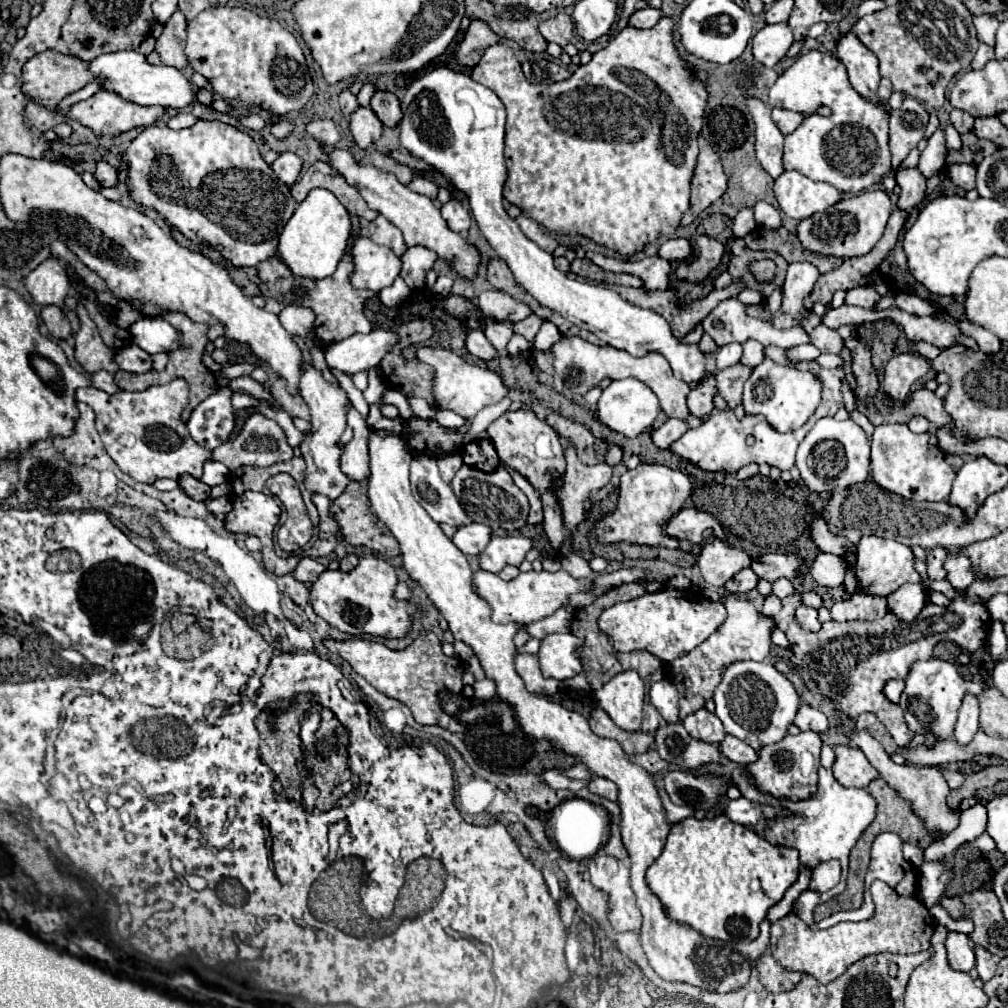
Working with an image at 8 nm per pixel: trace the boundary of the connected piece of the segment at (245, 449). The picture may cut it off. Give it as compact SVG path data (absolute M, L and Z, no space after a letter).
M260 412L252 414L246 420L246 424L244 424L244 428L236 440L226 442L220 448L214 448L214 460L226 464L230 470L236 470L236 468L246 466L246 464L248 466L270 466L270 464L276 464L282 460L290 460L292 456L294 456L294 450L288 444L286 434L280 428L280 424L274 422L272 418L260 414Z

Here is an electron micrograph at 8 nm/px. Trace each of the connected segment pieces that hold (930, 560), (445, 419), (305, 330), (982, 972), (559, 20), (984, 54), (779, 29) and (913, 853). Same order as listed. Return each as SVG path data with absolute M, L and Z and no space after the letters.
M932 548L926 554L926 572L932 580L942 580L946 576L946 572L942 572L942 562L946 558L946 550L944 548Z
M437 410L435 420L447 428L460 428L468 422L467 418L462 418L458 414L448 410Z
M290 304L284 306L282 312L278 314L282 326L290 332L290 334L300 334L300 336L310 336L312 328L314 328L314 312L310 308L298 306L298 304Z
M976 946L974 952L976 952L976 970L978 970L978 976L980 976L980 980L986 982L986 980L990 980L994 976L1000 958L994 956L994 954L990 954L982 946Z
M560 12L560 14L556 14L556 16L548 18L548 20L544 20L544 22L540 24L540 34L542 34L548 42L556 42L556 44L560 44L560 46L574 44L574 46L578 46L580 50L586 48L586 44L584 44L582 40L578 40L576 34L574 34L574 22L572 22L570 14L564 14L564 12Z
M980 44L978 52L974 54L974 60L972 60L972 68L982 68L988 60L994 58L994 48L988 46L988 44Z
M786 22L770 24L770 26L764 26L754 36L752 52L754 52L754 58L762 62L764 66L774 66L786 56L792 44L794 44L794 34L792 34L790 24Z
M904 844L904 858L914 866L922 866L922 848L914 846L914 844Z

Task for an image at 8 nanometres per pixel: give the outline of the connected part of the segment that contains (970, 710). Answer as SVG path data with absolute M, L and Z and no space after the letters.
M966 694L962 698L962 706L954 730L954 738L958 744L968 744L972 740L974 732L978 730L978 714L980 714L978 698L974 694Z

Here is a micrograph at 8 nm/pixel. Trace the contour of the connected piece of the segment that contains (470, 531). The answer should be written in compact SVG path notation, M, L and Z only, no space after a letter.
M468 524L468 526L462 526L456 530L452 542L464 552L464 554L470 554L470 556L480 556L482 550L486 548L486 544L490 542L490 536L492 536L492 528L486 526L486 524Z

